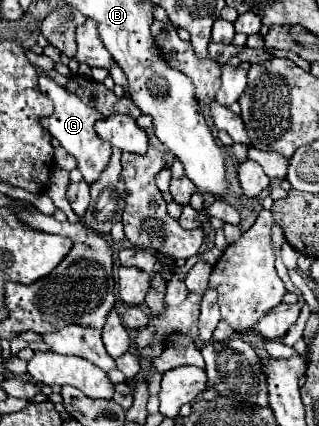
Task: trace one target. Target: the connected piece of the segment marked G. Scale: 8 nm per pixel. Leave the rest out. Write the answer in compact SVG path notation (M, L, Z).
M40 74L38 76L38 88L42 94L46 94L52 102L54 102L54 112L48 118L42 118L42 126L60 142L60 146L72 154L78 160L78 170L82 172L84 180L88 184L96 182L100 172L106 168L108 160L110 160L110 144L102 138L98 138L98 134L94 132L94 122L102 118L102 114L98 114L98 110L86 106L80 98L76 98L76 94L68 92L64 86L56 84L48 74Z

